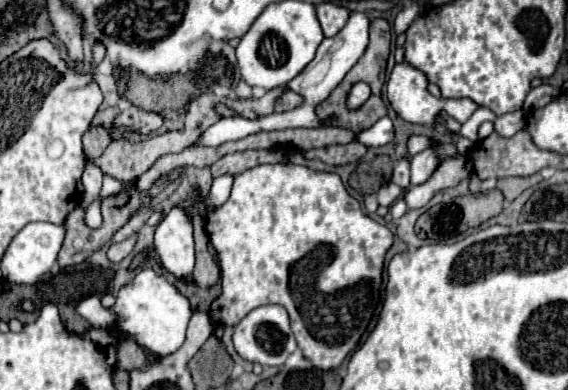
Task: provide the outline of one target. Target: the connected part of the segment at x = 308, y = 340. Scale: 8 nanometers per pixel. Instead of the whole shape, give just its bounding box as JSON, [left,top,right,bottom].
[196,164,392,372]

